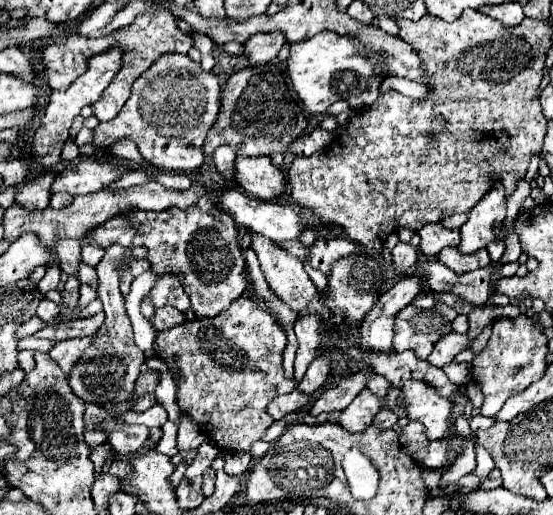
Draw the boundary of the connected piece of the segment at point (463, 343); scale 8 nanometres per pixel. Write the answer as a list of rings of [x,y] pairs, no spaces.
[[[449,332],[443,338],[439,338],[439,342],[435,342],[435,350],[431,352],[431,358],[427,358],[433,366],[445,366],[449,362],[453,362],[453,358],[471,348],[471,338],[467,334],[457,334],[457,332]]]

